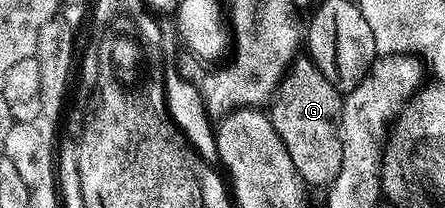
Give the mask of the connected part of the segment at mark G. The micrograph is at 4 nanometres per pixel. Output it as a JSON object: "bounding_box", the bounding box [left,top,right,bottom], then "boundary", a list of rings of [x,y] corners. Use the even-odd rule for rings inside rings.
{"bounding_box":[270,57,344,188],"boundary":[[[308,57],[295,60],[290,74],[271,104],[273,107],[272,111],[270,110],[270,118],[274,129],[278,137],[282,137],[282,145],[286,145],[290,161],[294,161],[294,169],[309,188],[331,187],[338,177],[338,171],[342,169],[344,142],[340,136],[340,118],[343,104],[344,95],[334,89],[334,85],[326,81],[326,77],[322,77],[320,70]]]}

